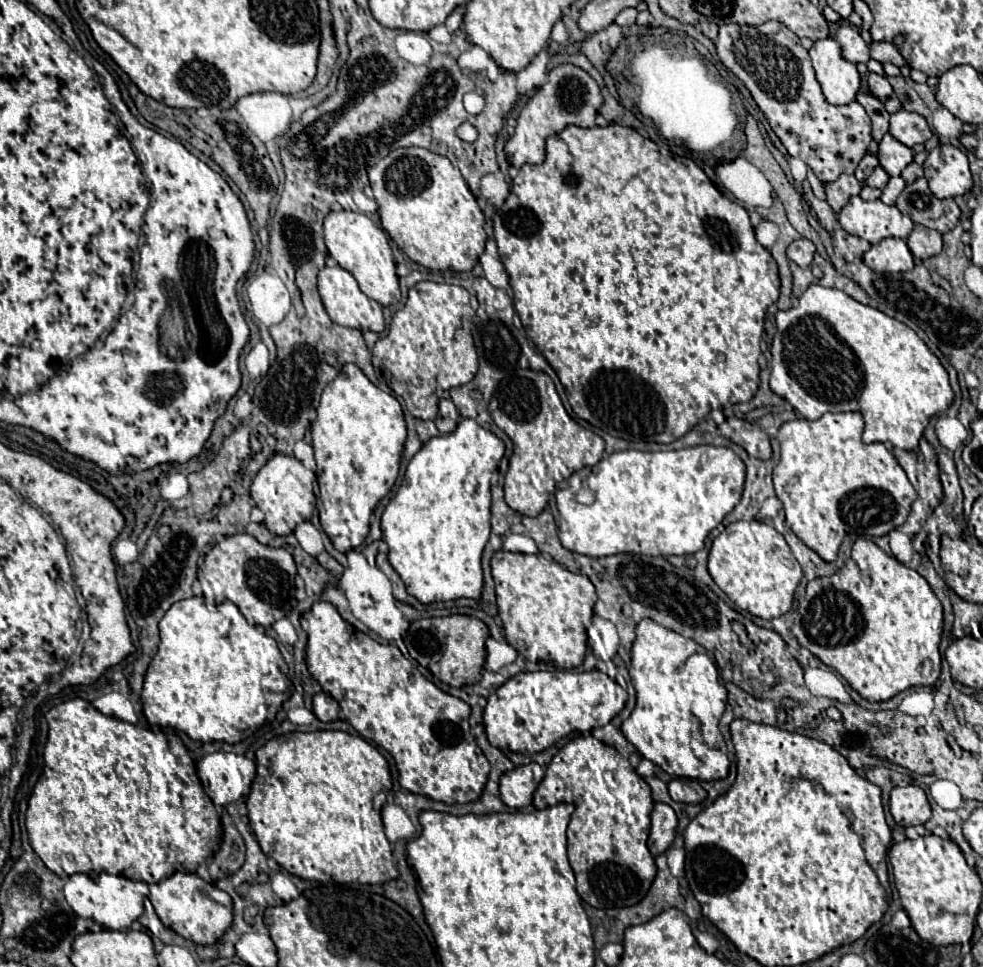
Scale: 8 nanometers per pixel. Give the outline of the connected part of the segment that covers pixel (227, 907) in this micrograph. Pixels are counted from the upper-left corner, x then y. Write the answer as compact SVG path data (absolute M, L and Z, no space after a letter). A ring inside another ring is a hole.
M175 872L173 876L161 880L159 884L151 884L149 888L151 888L149 900L151 900L159 920L163 922L163 926L171 928L185 940L191 940L201 946L215 944L225 934L225 930L231 926L233 908L231 908L229 896L225 896L221 892L221 902L215 902L209 894L205 894L203 880L197 874Z

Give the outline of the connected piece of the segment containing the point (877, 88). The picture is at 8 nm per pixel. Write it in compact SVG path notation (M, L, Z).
M869 74L869 90L871 90L871 94L875 94L881 100L887 100L893 96L893 88L887 82L887 78L877 76L877 74Z

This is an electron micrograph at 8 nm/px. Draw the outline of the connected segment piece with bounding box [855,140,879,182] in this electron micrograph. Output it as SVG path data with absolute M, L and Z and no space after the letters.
M872 140L869 149L869 152L862 158L855 171L855 176L860 182L864 182L879 164L878 157L876 156L878 153L878 143Z

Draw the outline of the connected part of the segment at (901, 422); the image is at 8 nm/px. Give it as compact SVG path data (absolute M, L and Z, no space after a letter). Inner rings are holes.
M811 284L805 294L799 298L799 306L793 306L789 310L779 310L777 316L775 316L775 322L777 322L777 334L773 338L773 346L771 346L771 354L773 354L773 362L771 362L771 390L785 398L797 412L803 414L803 418L807 420L817 420L821 418L825 412L861 412L863 418L865 418L865 430L863 430L863 442L865 444L871 444L871 442L889 442L893 444L895 448L903 448L903 450L917 450L919 446L919 440L925 436L925 430L929 426L929 420L941 412L945 412L953 398L955 398L955 392L949 384L949 374L947 370L943 368L943 364L939 362L939 358L927 348L927 344L909 328L905 326L903 322L883 314L881 310L877 308L871 308L871 306L865 306L857 300L853 300L849 294L845 294L843 290L837 290L837 288L825 288L825 286L819 286L819 284Z

